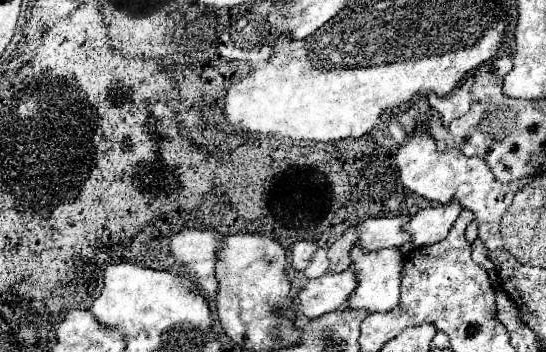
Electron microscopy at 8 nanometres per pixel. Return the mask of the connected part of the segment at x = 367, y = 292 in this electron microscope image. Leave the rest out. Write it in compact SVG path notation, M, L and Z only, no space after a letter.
M361 248L351 250L351 270L355 272L359 286L347 300L349 310L365 310L369 314L373 312L389 312L399 304L401 296L401 270L403 270L403 256L399 254L397 248L389 248L387 252L361 252Z

